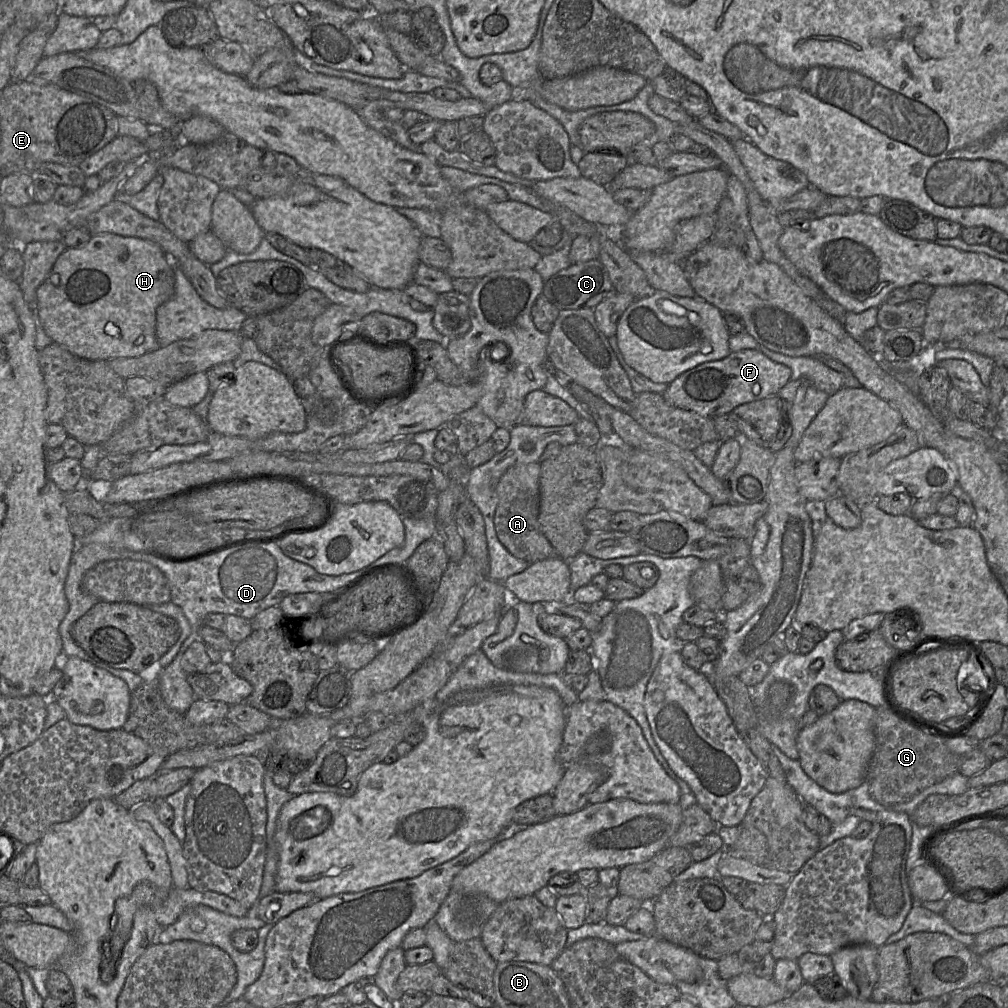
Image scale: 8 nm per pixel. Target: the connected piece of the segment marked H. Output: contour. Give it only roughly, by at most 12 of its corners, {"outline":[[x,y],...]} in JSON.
{"outline":[[114,233],[66,248],[36,320],[86,360],[160,348],[172,259]]}

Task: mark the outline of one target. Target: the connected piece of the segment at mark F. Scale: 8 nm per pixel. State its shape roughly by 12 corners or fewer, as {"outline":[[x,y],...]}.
{"outline":[[744,349],[685,371],[662,396],[713,418],[777,395],[789,367]]}

